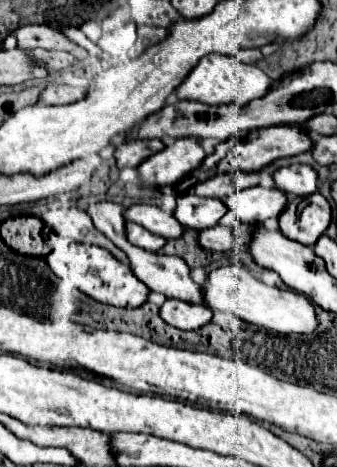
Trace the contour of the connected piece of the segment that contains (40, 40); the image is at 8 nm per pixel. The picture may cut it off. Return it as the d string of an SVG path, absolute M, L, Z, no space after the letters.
M32 24L32 26L20 26L16 30L16 38L18 38L18 46L20 48L44 48L44 50L68 50L74 58L84 58L86 50L76 46L74 42L70 42L66 36L62 36L60 32L48 28L48 26L40 26L40 24Z

